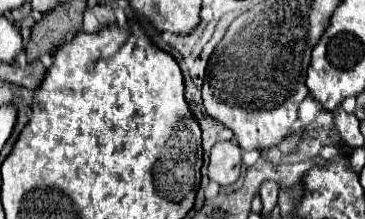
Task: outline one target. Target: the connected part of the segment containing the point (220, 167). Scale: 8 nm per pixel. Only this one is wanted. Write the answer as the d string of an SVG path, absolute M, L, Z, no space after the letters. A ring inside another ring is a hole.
M235 140L217 142L211 150L209 160L209 178L217 184L233 184L237 182L241 172L241 148Z

